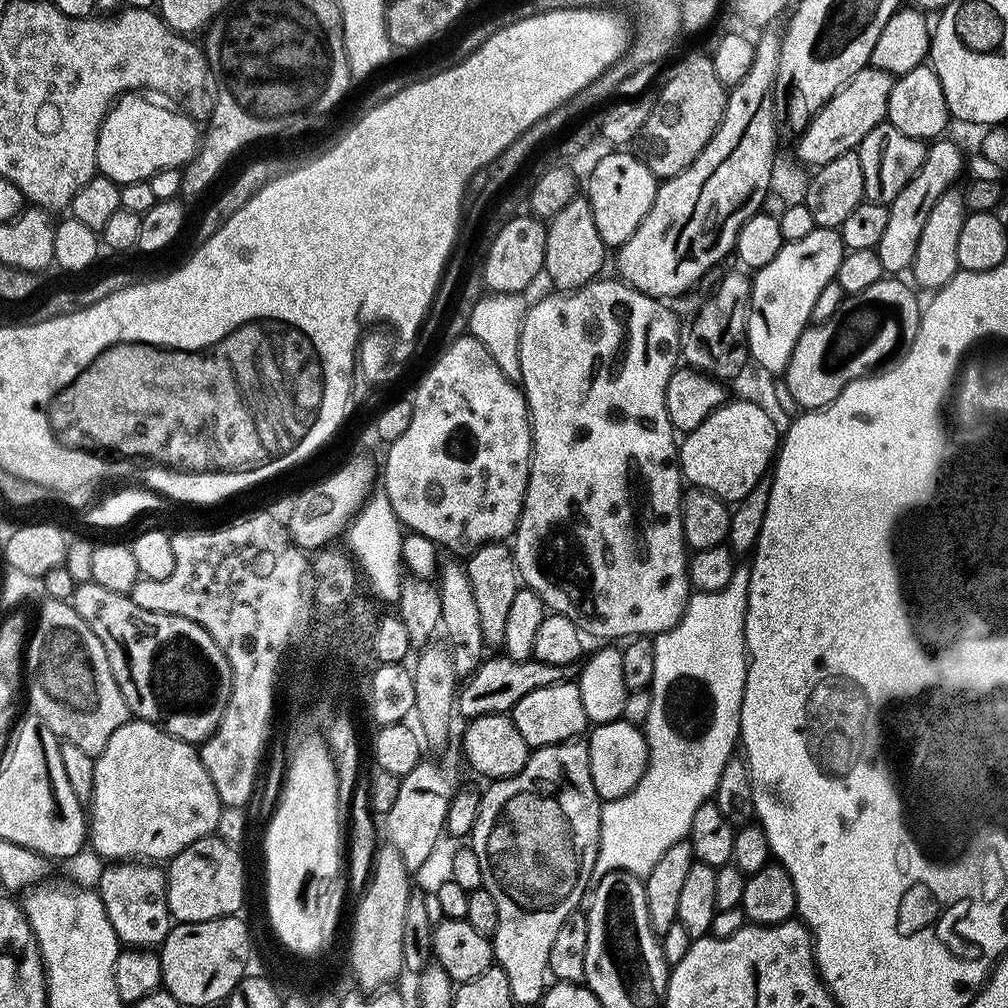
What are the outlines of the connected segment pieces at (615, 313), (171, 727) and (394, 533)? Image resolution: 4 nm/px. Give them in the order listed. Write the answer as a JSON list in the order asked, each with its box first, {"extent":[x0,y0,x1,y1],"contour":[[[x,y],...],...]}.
[{"extent":[514,278,690,642],"contour":[[[597,278],[593,280],[592,283],[579,288],[577,292],[560,292],[559,294],[552,294],[556,296],[544,296],[533,308],[531,305],[524,313],[524,321],[520,327],[520,378],[518,383],[528,403],[528,416],[532,420],[532,465],[530,466],[530,474],[528,475],[524,505],[520,511],[520,521],[514,533],[514,541],[516,540],[516,544],[514,543],[514,551],[516,554],[516,565],[520,571],[520,579],[523,587],[534,590],[534,594],[538,594],[538,598],[542,598],[545,609],[570,618],[570,622],[574,622],[578,625],[581,633],[587,634],[589,637],[591,637],[590,635],[601,636],[601,641],[612,642],[616,640],[614,639],[615,636],[632,638],[637,634],[659,634],[666,630],[670,630],[680,621],[688,605],[688,597],[690,595],[690,585],[688,583],[690,552],[684,543],[684,531],[682,530],[682,510],[680,509],[680,502],[682,499],[682,473],[678,463],[678,436],[673,429],[670,418],[666,414],[666,386],[670,382],[673,372],[675,372],[678,367],[678,353],[682,348],[682,330],[680,332],[680,324],[676,321],[678,316],[672,308],[670,310],[664,305],[667,303],[661,302],[657,297],[647,296],[645,292],[640,292],[637,288],[632,288],[621,279],[604,279],[605,278]]]},{"extent":[70,582,232,746],"contour":[[[91,582],[78,585],[70,603],[78,618],[98,634],[98,642],[106,646],[120,699],[135,719],[156,724],[166,734],[193,746],[216,733],[230,698],[232,671],[218,642],[198,622],[142,610],[131,595]]]},{"extent":[346,494,402,602],"contour":[[[372,494],[364,506],[351,519],[346,528],[348,536],[347,551],[358,565],[363,579],[372,583],[372,588],[384,600],[392,602],[400,599],[400,582],[402,579],[401,539],[402,525],[394,514],[388,497],[383,494]]]}]

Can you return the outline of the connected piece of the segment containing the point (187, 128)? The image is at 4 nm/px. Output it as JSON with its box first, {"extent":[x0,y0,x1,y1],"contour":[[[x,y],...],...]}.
{"extent":[96,94,202,185],"contour":[[[144,94],[119,97],[98,130],[96,167],[99,175],[109,176],[118,185],[147,181],[167,168],[183,169],[200,147],[202,132],[191,115],[163,108],[147,98],[152,99]]]}

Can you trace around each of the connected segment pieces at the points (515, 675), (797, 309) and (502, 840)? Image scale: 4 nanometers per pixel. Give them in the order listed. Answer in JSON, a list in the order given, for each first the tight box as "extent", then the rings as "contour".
[{"extent":[458,654,578,718],"contour":[[[503,654],[485,659],[483,664],[474,670],[471,676],[463,681],[458,692],[458,712],[464,718],[485,716],[486,714],[511,713],[512,708],[526,698],[534,690],[551,684],[563,684],[577,679],[578,668],[576,664],[566,666],[550,666],[546,662],[538,662],[536,659],[511,660]]]},{"extent":[745,227,846,374],"contour":[[[815,227],[804,238],[784,242],[776,257],[755,269],[745,322],[748,355],[753,361],[773,374],[783,373],[798,338],[811,321],[811,310],[818,301],[818,294],[827,283],[836,279],[845,255],[846,249],[837,229]]]},{"extent":[470,738,602,1006],"contour":[[[580,738],[529,751],[526,766],[518,774],[491,781],[487,786],[480,797],[470,847],[478,858],[481,885],[498,905],[498,926],[490,937],[492,954],[498,967],[506,970],[506,978],[510,978],[512,1001],[518,1006],[536,1006],[546,991],[544,976],[549,975],[550,946],[558,934],[558,926],[581,907],[594,880],[602,801],[594,790],[594,778],[590,778],[587,743]]]}]

